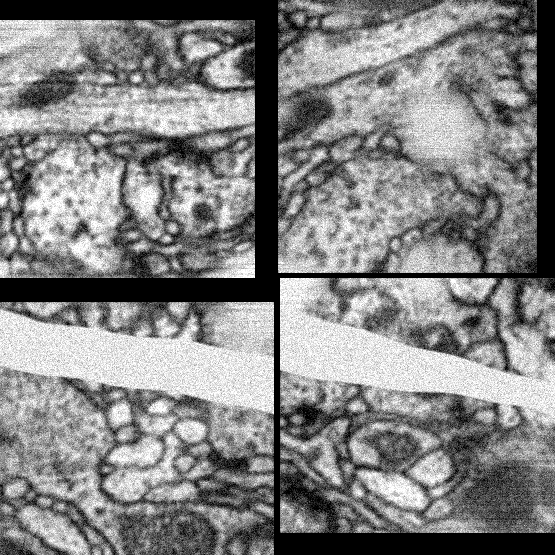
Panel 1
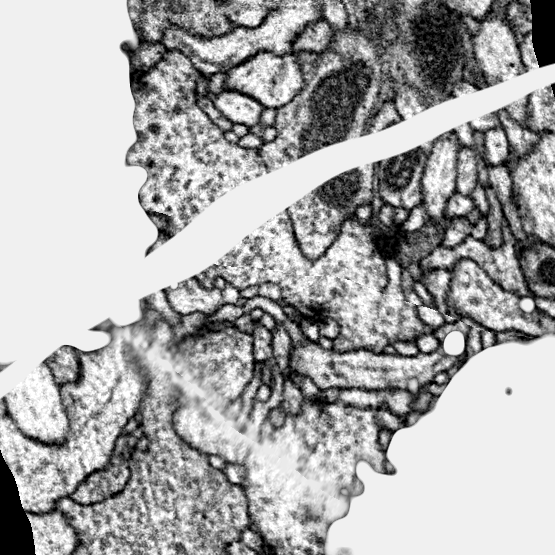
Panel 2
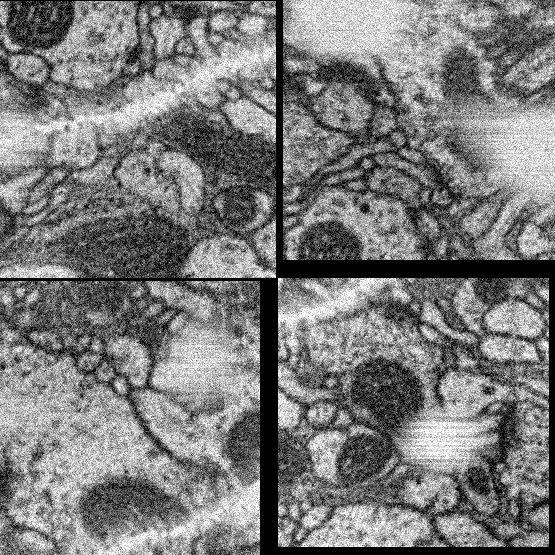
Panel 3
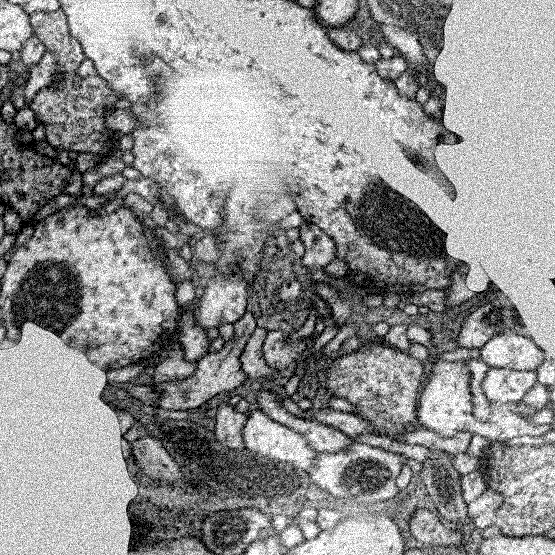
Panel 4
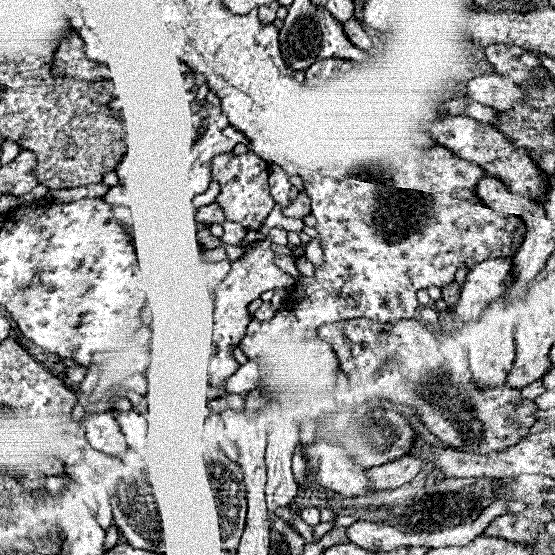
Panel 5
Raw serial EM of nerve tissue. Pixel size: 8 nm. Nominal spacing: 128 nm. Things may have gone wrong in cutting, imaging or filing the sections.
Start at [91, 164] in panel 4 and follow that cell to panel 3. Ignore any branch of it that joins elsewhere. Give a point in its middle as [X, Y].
[383, 125]

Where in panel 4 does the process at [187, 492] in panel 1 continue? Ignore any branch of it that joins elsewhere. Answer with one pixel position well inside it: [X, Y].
[217, 374]

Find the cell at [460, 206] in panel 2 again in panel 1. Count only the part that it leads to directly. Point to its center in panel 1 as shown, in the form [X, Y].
[320, 452]

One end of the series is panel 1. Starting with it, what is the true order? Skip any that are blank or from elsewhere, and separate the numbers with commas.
1, 2, 5, 4, 3

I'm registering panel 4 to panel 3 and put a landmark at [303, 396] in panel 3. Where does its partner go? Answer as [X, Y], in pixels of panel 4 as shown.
[299, 418]

